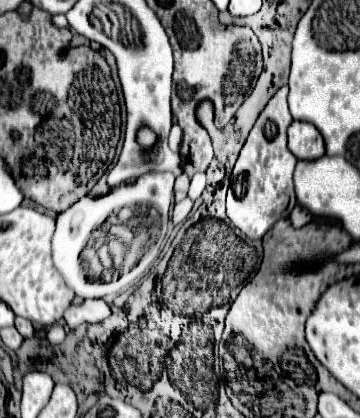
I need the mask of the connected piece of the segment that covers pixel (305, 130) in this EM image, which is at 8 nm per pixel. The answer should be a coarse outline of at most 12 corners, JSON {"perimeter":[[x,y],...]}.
{"perimeter":[[306,121],[288,127],[288,149],[298,159],[326,153],[320,131]]}

